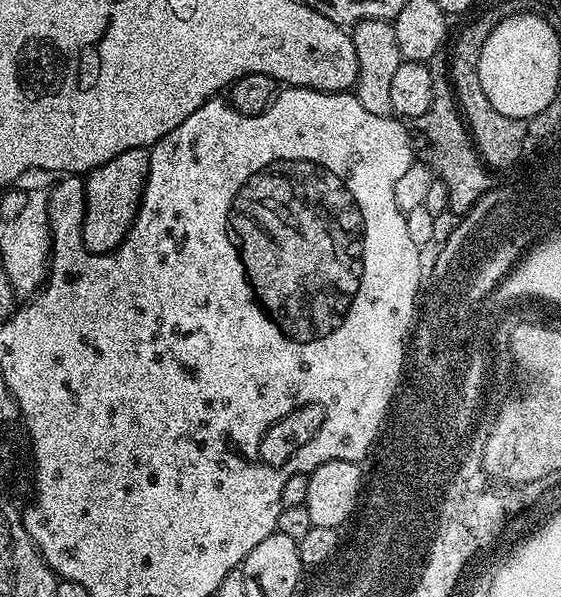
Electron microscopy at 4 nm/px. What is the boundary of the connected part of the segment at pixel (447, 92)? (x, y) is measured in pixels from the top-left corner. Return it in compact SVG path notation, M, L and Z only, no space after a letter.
M438 51L432 60L427 61L427 65L432 75L432 101L426 114L419 116L418 124L429 150L432 151L430 163L435 175L448 191L446 208L461 218L493 187L494 180L488 177L489 169L480 159L480 153L476 151L468 125L464 123L463 115L456 103L450 79L449 57L443 51Z

